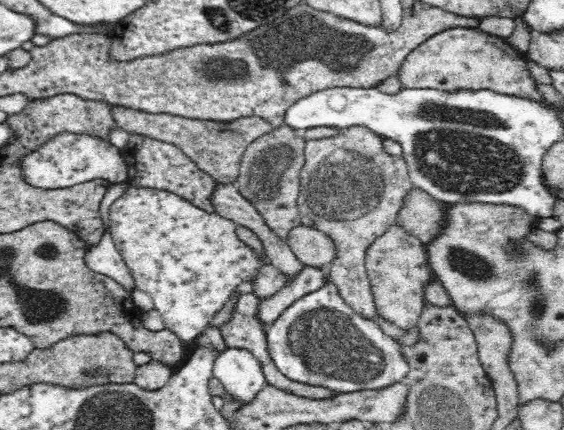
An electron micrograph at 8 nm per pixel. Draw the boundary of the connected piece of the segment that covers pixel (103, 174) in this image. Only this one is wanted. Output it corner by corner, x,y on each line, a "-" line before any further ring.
62,132
40,148
23,155
19,166
24,181
40,189
62,189
94,179
107,181
110,186
128,184
128,166
121,150
98,136

